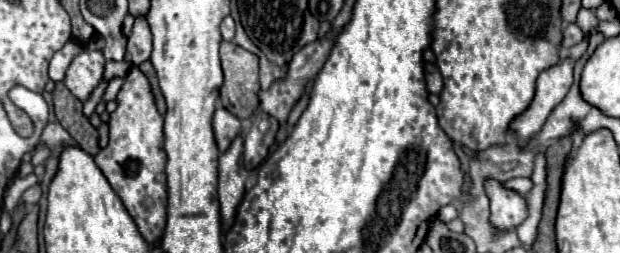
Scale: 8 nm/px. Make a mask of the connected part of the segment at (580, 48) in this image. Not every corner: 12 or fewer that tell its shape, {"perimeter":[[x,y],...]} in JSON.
{"perimeter":[[586,40],[542,72],[530,108],[510,124],[520,144],[542,128],[572,86]]}

